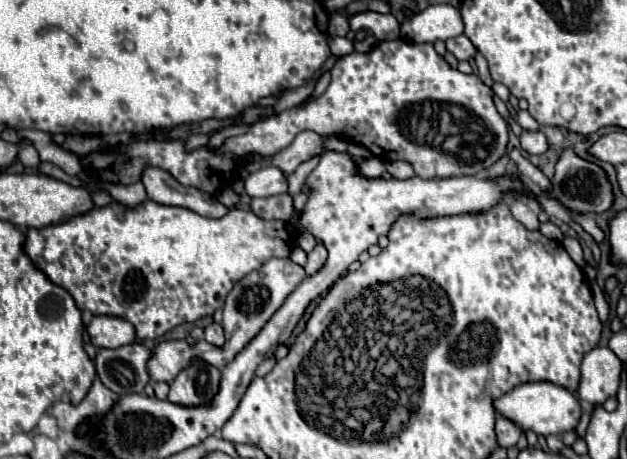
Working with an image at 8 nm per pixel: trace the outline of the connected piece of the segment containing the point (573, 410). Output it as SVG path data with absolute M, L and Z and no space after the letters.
M551 381L517 385L511 393L507 393L499 401L495 401L495 409L501 415L505 415L507 419L515 421L523 431L535 431L537 435L545 435L545 437L573 431L581 419L579 399L571 391L567 391L561 385L555 385Z

